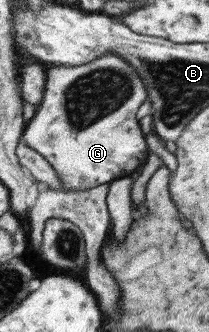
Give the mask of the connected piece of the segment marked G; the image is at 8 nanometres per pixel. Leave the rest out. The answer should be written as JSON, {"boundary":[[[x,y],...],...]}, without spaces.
{"boundary":[[[108,52],[84,65],[58,64],[45,72],[42,101],[23,129],[21,143],[50,162],[64,189],[80,191],[111,183],[145,164],[149,148],[136,113],[149,99],[147,87],[123,57]]]}

